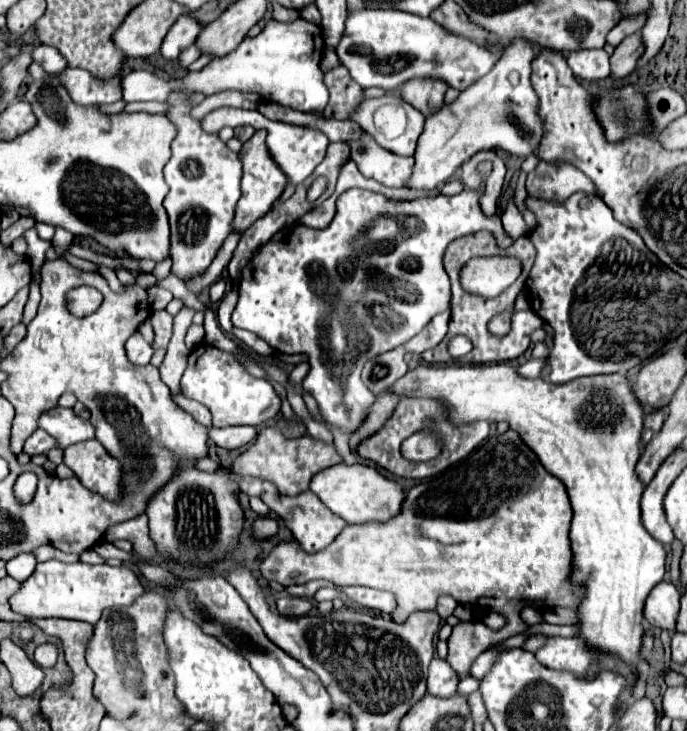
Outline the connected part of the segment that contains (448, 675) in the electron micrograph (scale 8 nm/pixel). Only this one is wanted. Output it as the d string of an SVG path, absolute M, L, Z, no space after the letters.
M434 658L428 674L428 694L436 698L452 698L456 694L456 686L458 686L456 672L452 672L446 660Z

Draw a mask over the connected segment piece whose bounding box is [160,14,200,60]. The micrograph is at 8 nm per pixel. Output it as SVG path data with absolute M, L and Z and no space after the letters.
M188 14L180 16L180 20L176 20L176 24L166 34L160 46L160 54L166 60L178 60L182 50L186 50L196 42L198 34L200 34L200 24L196 24L196 20L188 20Z

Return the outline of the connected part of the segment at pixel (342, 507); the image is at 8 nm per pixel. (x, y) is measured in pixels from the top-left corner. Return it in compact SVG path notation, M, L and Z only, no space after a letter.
M338 464L318 472L312 482L310 490L320 498L320 502L330 508L336 516L346 520L348 524L364 524L368 520L388 520L400 512L400 500L404 500L404 490L394 480L384 478L370 466L362 464Z

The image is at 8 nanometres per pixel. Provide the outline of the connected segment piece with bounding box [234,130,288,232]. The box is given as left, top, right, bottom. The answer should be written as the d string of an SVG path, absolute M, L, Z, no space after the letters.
M256 130L256 134L248 142L244 142L242 152L240 152L240 160L244 164L244 176L242 176L242 198L238 200L238 206L236 206L236 228L234 230L238 232L244 232L258 218L262 218L272 208L272 204L282 196L284 186L288 182L286 174L268 154L266 136L268 136L266 130Z

